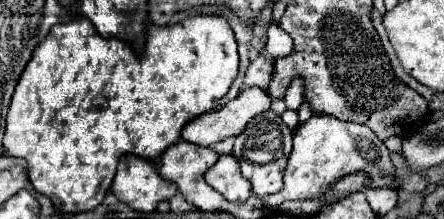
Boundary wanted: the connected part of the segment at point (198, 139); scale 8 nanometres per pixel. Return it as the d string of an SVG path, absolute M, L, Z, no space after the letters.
M250 86L222 110L212 110L186 124L182 140L198 146L212 146L214 142L238 136L254 116L266 110L270 110L270 96L262 88Z

